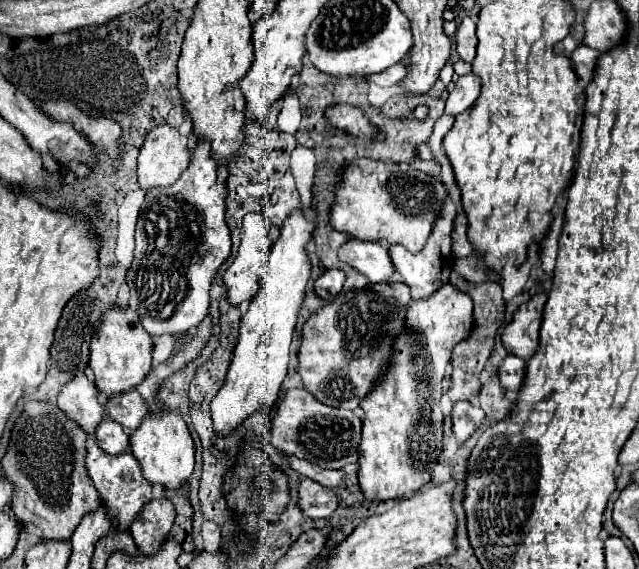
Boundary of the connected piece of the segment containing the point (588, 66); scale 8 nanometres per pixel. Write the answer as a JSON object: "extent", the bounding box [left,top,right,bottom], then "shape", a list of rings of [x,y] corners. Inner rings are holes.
{"extent":[570,46,600,84],"shape":[[[578,46],[578,50],[570,56],[570,60],[576,66],[576,74],[580,76],[580,82],[588,84],[594,78],[598,58],[600,58],[600,52],[594,48],[588,48],[588,46]]]}

